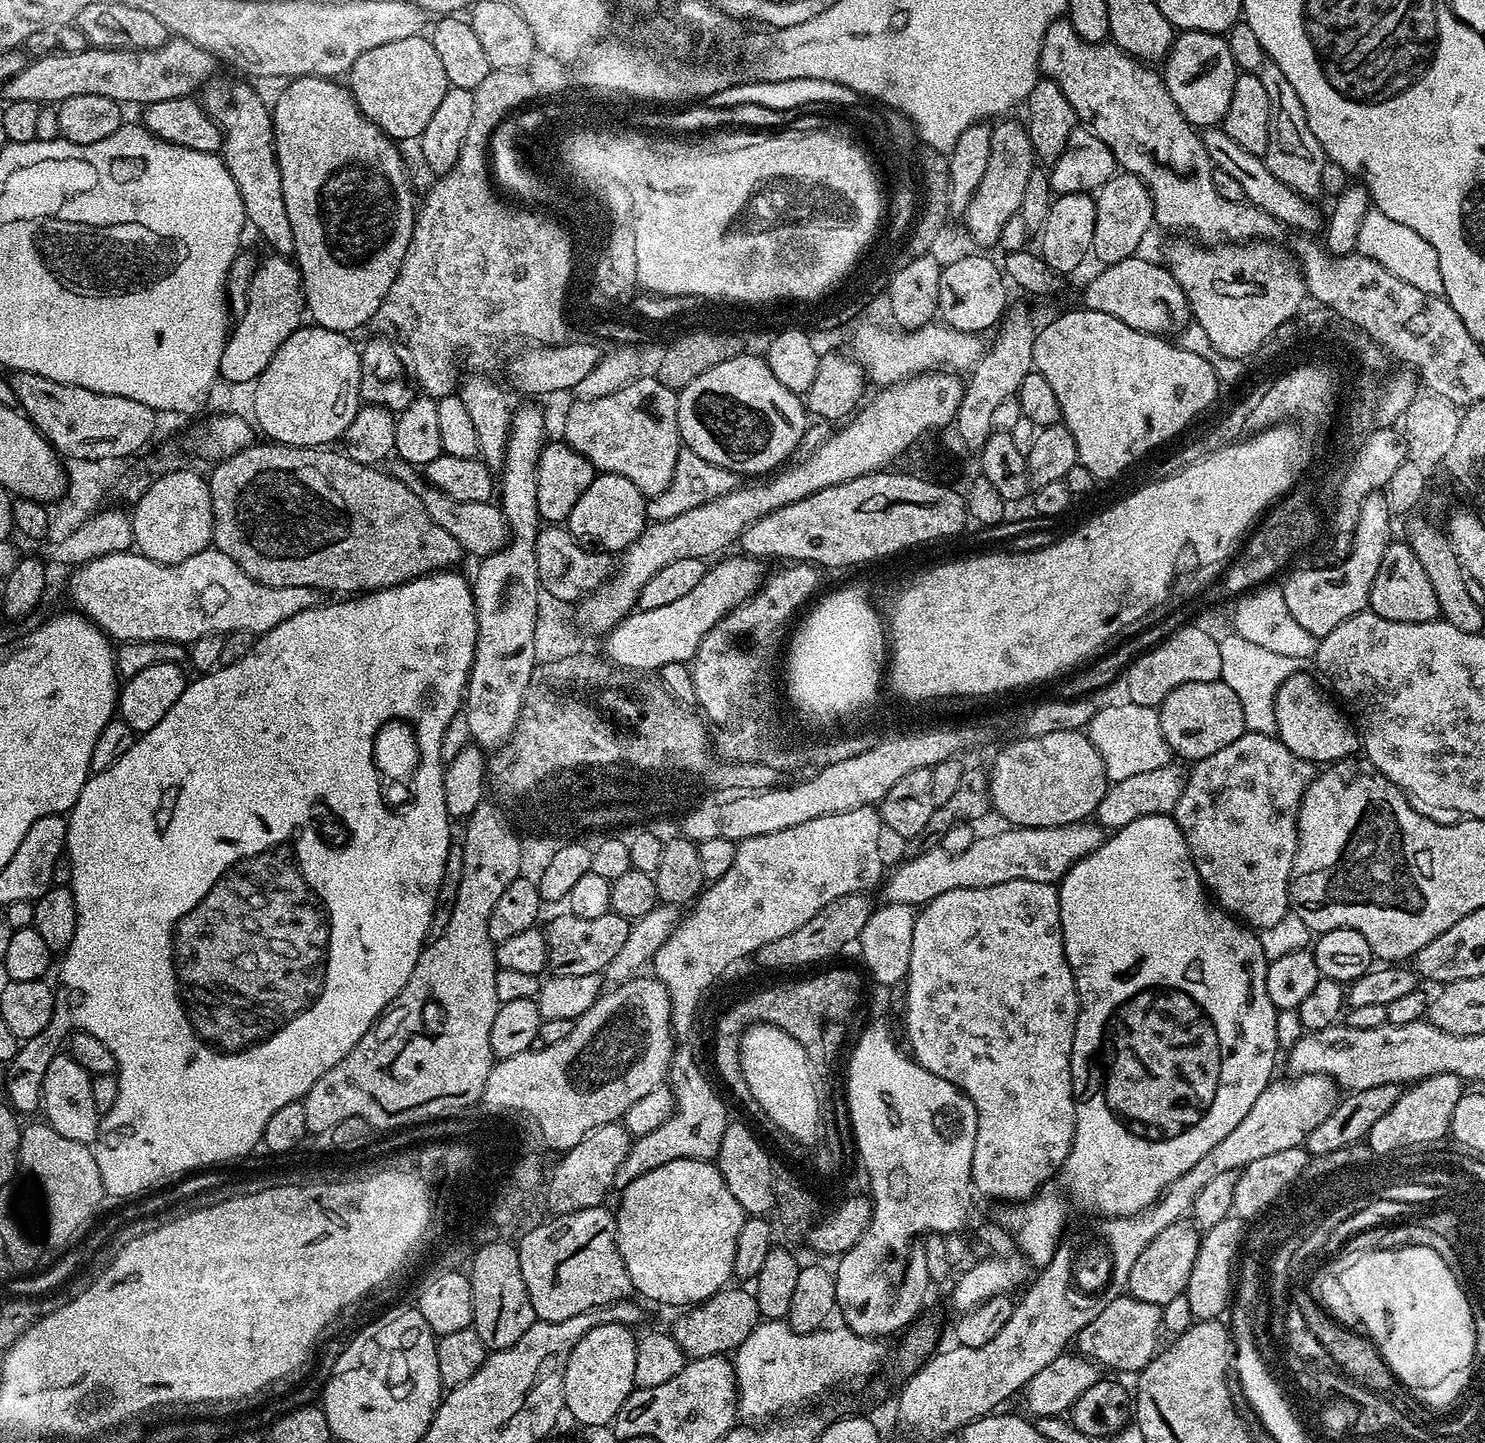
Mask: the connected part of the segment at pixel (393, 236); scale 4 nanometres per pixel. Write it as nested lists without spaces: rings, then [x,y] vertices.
[[[297,76],[285,84],[288,85],[281,90],[276,105],[273,103],[270,108],[272,134],[276,142],[278,170],[282,174],[282,198],[286,202],[286,215],[290,217],[290,230],[294,230],[294,263],[300,269],[300,278],[304,285],[306,312],[309,317],[313,316],[316,319],[313,321],[321,328],[352,334],[355,333],[355,328],[360,328],[363,324],[371,325],[375,321],[376,311],[382,306],[394,278],[400,272],[402,258],[406,258],[406,250],[410,246],[414,230],[418,196],[412,193],[412,184],[408,181],[408,168],[400,157],[401,145],[364,116],[351,91],[343,83],[326,76]]]

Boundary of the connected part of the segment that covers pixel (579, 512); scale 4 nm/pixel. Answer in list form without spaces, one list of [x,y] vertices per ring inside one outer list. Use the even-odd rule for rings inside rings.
[[[609,472],[598,474],[586,494],[578,498],[574,510],[570,510],[566,521],[568,533],[579,544],[591,546],[605,554],[620,554],[633,544],[644,533],[646,527],[646,498],[630,482],[630,478],[622,478]]]

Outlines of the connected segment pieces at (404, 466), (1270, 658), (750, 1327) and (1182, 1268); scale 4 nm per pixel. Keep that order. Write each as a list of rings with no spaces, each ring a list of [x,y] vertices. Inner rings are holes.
[[[397,459],[395,463],[396,465],[391,465],[390,468],[392,475],[398,477],[415,496],[420,498],[422,506],[426,506],[426,514],[430,514],[430,518],[434,518],[434,522],[438,522],[438,526],[442,526],[442,530],[448,531],[450,538],[458,538],[460,547],[469,557],[483,558],[489,556],[508,543],[510,539],[508,523],[503,510],[495,503],[458,502],[458,498],[450,498],[450,494],[433,488],[431,484],[425,482],[421,473],[413,465],[401,459]]]
[[[1235,632],[1222,636],[1219,649],[1221,651],[1221,679],[1228,684],[1242,702],[1243,714],[1246,719],[1246,730],[1272,734],[1277,731],[1275,718],[1275,700],[1282,683],[1290,675],[1303,669],[1304,662],[1298,658],[1284,654],[1271,653],[1262,646],[1249,642]]]
[[[725,1286],[719,1292],[715,1292],[710,1299],[689,1307],[670,1327],[670,1334],[678,1342],[678,1346],[684,1352],[685,1357],[695,1358],[698,1356],[723,1356],[735,1353],[737,1348],[750,1338],[750,1334],[759,1324],[762,1317],[758,1310],[758,1302],[747,1287]]]
[[[1181,1222],[1174,1226],[1166,1226],[1142,1254],[1138,1254],[1138,1262],[1128,1275],[1127,1295],[1142,1302],[1163,1305],[1170,1302],[1170,1298],[1183,1296],[1190,1270],[1194,1270],[1194,1258],[1198,1258],[1198,1246],[1200,1245],[1201,1233],[1191,1223]]]

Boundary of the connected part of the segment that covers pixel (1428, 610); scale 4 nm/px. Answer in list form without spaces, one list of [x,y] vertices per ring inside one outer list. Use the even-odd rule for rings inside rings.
[[[1389,543],[1382,554],[1382,562],[1378,562],[1378,574],[1374,574],[1374,586],[1368,595],[1368,608],[1387,620],[1398,622],[1426,622],[1440,616],[1438,598],[1434,594],[1434,586],[1430,586],[1430,578],[1426,578],[1426,570],[1422,570],[1422,562],[1418,562],[1418,554],[1408,543]]]

